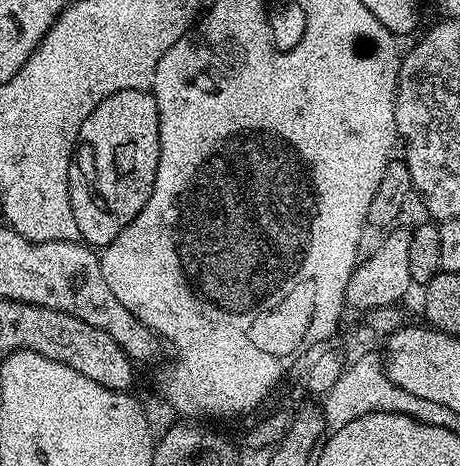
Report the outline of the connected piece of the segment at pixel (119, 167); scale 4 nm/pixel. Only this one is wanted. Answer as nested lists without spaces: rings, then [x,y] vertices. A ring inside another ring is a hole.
[[[147,89],[117,91],[81,123],[79,143],[69,171],[69,191],[77,231],[88,246],[113,243],[149,203],[159,162],[159,112],[154,93]]]

